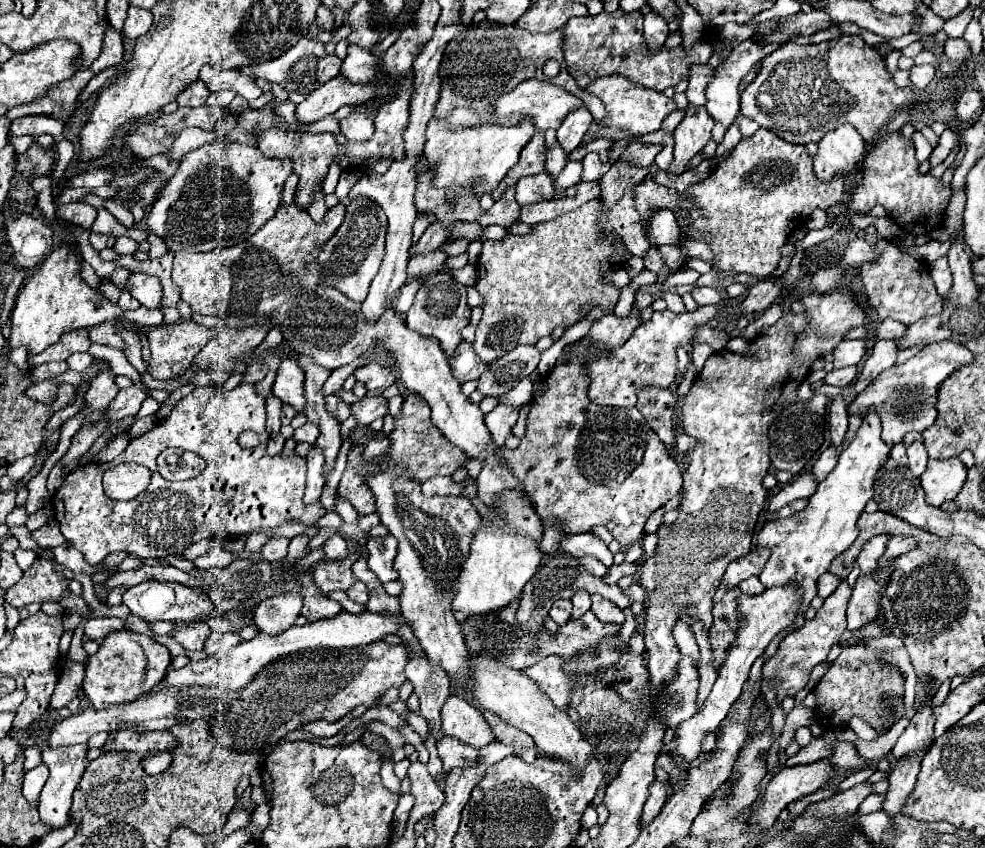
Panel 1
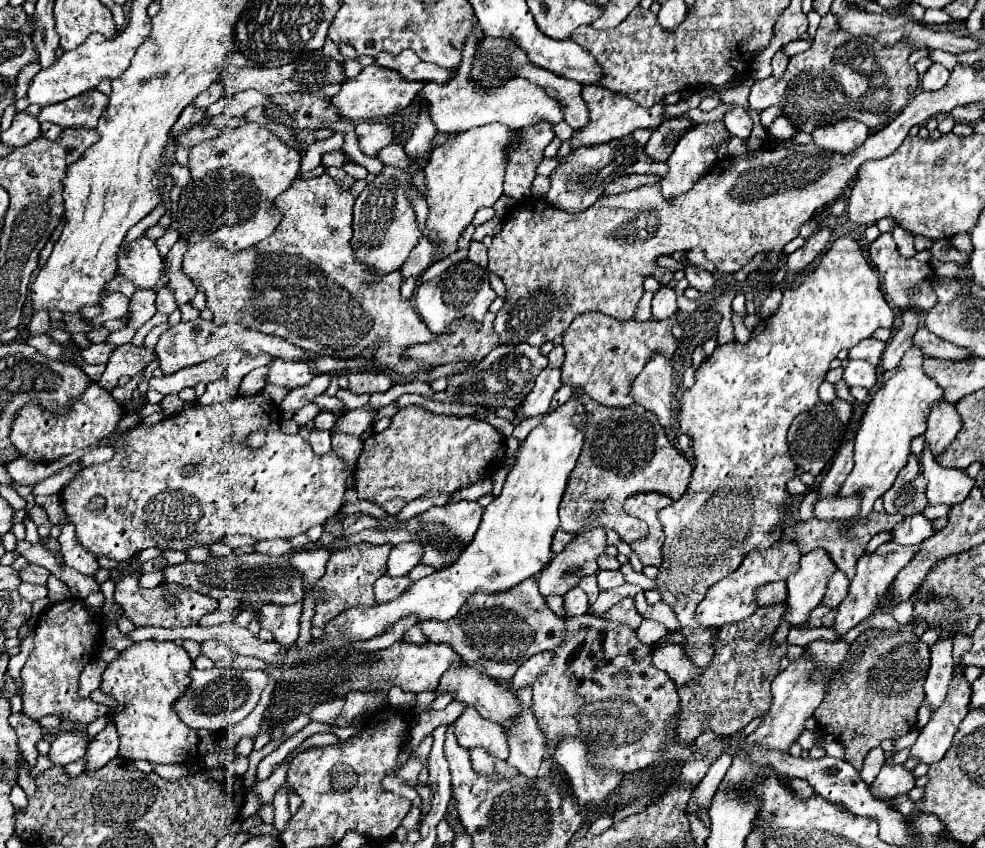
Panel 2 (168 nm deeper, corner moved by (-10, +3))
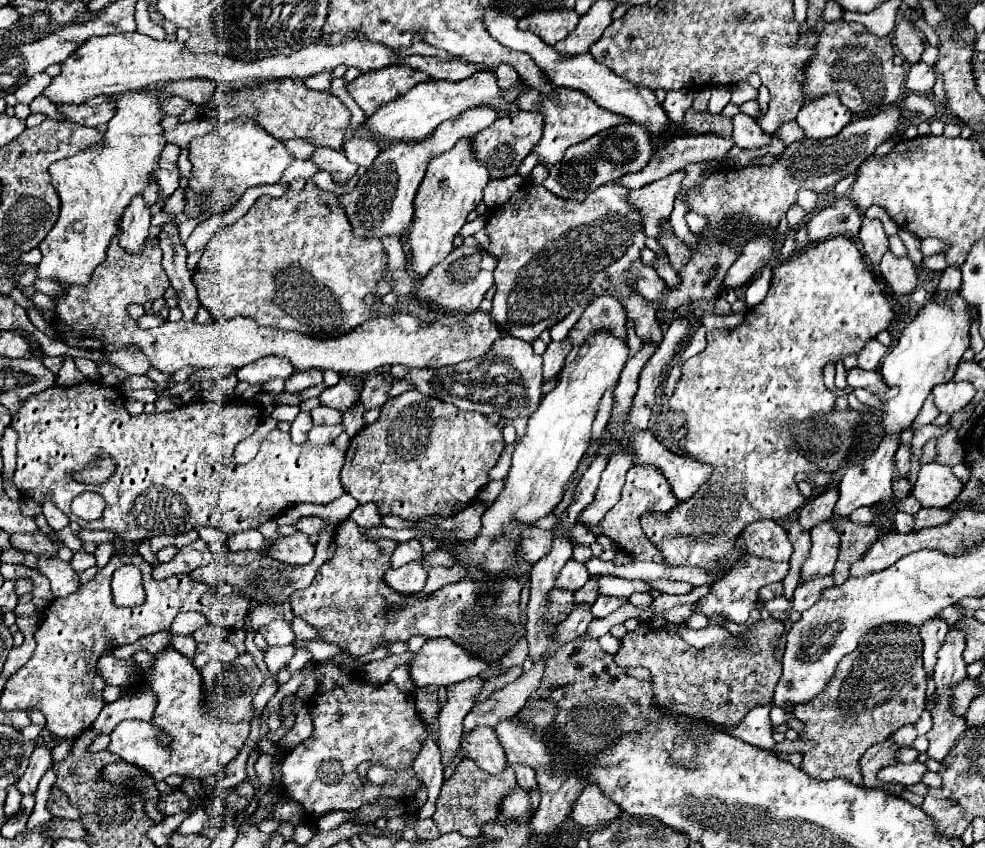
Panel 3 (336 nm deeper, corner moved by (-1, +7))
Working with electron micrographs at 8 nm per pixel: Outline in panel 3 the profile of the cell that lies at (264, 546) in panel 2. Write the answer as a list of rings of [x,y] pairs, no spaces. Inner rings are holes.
[[[254,529],[254,531],[242,531],[242,533],[236,533],[236,535],[230,535],[228,547],[230,547],[230,551],[246,551],[246,549],[264,551],[266,541],[264,541],[262,533],[258,529]]]

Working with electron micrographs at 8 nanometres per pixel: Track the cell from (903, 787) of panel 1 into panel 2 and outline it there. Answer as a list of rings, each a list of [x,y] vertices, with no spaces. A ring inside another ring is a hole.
[[[963,665],[955,667],[957,677],[951,681],[951,691],[947,695],[947,703],[931,717],[931,721],[921,729],[915,745],[909,751],[909,757],[917,759],[919,763],[931,765],[947,753],[959,723],[969,713],[967,699],[969,699],[969,683],[963,677]]]

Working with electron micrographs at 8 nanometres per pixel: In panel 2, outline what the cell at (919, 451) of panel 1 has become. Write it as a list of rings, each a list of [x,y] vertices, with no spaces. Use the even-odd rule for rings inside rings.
[[[939,401],[927,417],[927,431],[921,437],[925,439],[925,447],[933,453],[933,457],[939,459],[943,451],[949,447],[949,443],[955,439],[959,429],[961,419],[955,411],[955,405]]]

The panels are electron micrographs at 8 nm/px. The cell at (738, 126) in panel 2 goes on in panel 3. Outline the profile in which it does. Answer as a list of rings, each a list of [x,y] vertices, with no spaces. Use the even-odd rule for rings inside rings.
[[[738,113],[738,115],[732,117],[732,121],[734,121],[734,135],[732,135],[732,139],[734,139],[734,143],[738,147],[742,147],[742,149],[756,149],[756,147],[770,145],[774,135],[764,133],[756,119],[752,119],[752,117],[744,115],[744,113]]]

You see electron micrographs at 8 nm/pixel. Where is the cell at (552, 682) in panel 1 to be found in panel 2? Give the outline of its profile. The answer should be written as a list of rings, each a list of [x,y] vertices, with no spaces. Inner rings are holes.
[[[539,653],[539,655],[533,655],[531,659],[527,659],[527,663],[523,663],[523,667],[519,667],[519,671],[515,673],[515,677],[511,681],[513,689],[519,691],[523,687],[531,687],[537,681],[541,669],[549,667],[551,661],[553,661],[553,653]]]

